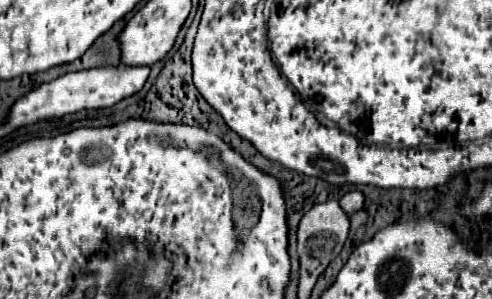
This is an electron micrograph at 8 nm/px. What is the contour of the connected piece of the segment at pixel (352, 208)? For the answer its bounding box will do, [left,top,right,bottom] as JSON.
[341,191,365,215]

